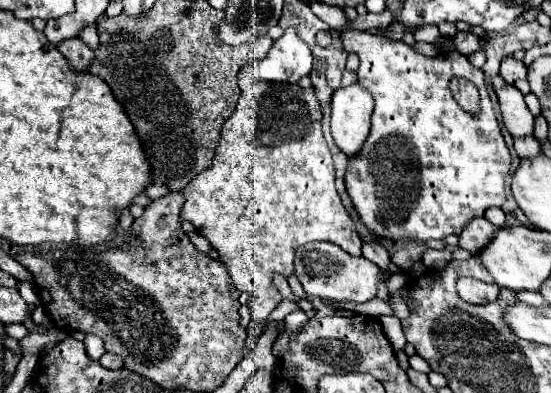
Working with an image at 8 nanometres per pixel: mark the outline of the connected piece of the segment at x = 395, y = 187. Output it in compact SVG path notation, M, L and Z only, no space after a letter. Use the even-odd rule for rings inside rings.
M340 31L340 39L342 39L342 45L344 45L344 51L346 53L356 53L358 59L360 59L360 69L358 69L358 83L370 91L372 99L374 99L374 113L372 113L372 129L370 129L370 135L360 151L358 157L350 159L350 165L348 165L348 171L346 171L346 189L354 201L354 207L362 219L362 223L376 235L376 237L382 237L382 239L398 239L402 235L410 237L410 239L416 239L416 241L424 241L424 239L444 239L448 235L458 235L462 231L462 227L470 221L470 219L476 219L476 217L484 217L484 211L488 207L502 207L502 203L506 201L506 193L504 193L504 177L506 173L510 171L510 153L508 153L508 147L504 143L504 137L500 133L500 127L498 127L498 121L496 121L496 115L494 115L494 109L492 109L492 103L490 103L490 97L488 97L488 91L486 91L486 85L484 85L484 73L476 67L472 67L468 63L468 59L464 55L460 55L458 51L452 51L448 55L434 55L434 57L426 57L426 55L420 55L416 53L412 47L404 45L402 41L388 41L384 37L378 37L374 33L368 33L368 31ZM452 77L464 77L468 81L472 81L478 91L480 91L480 111L476 115L472 113L466 113L452 97L450 89L448 89L448 83Z

